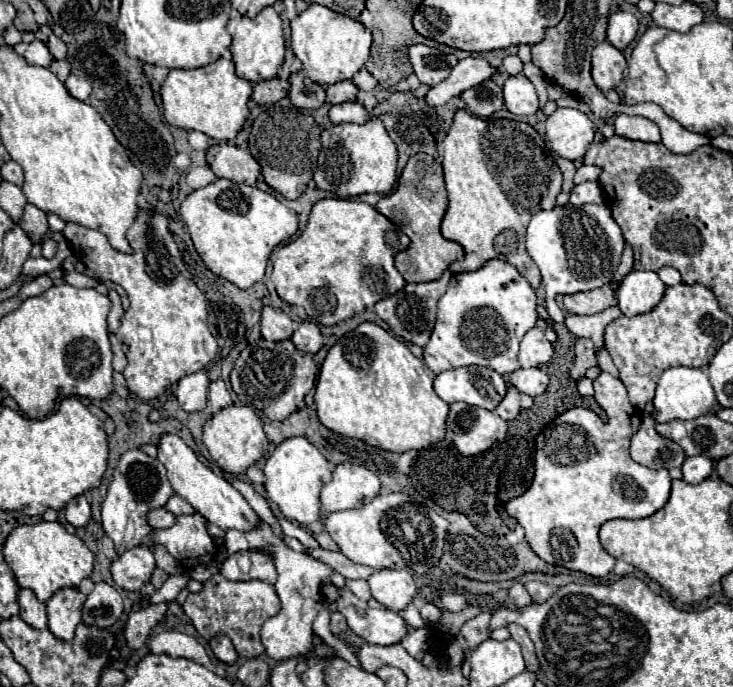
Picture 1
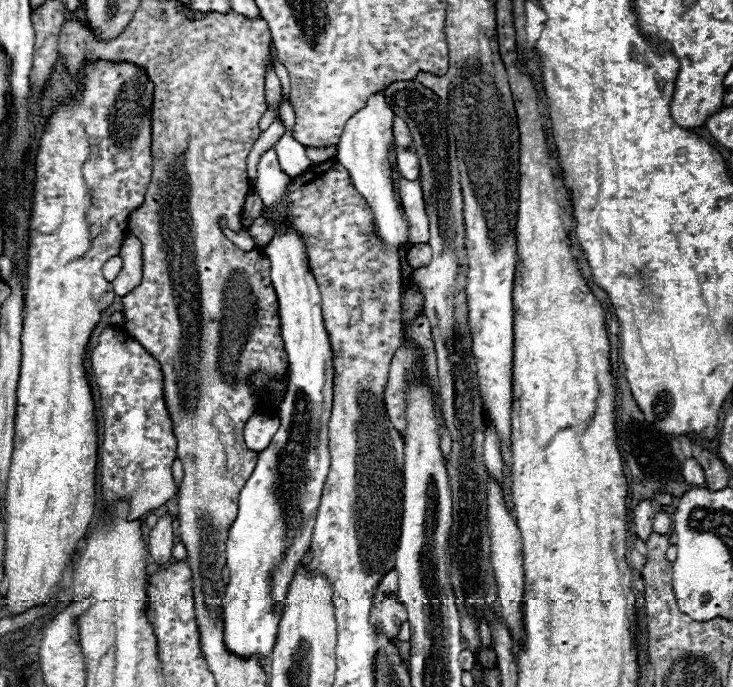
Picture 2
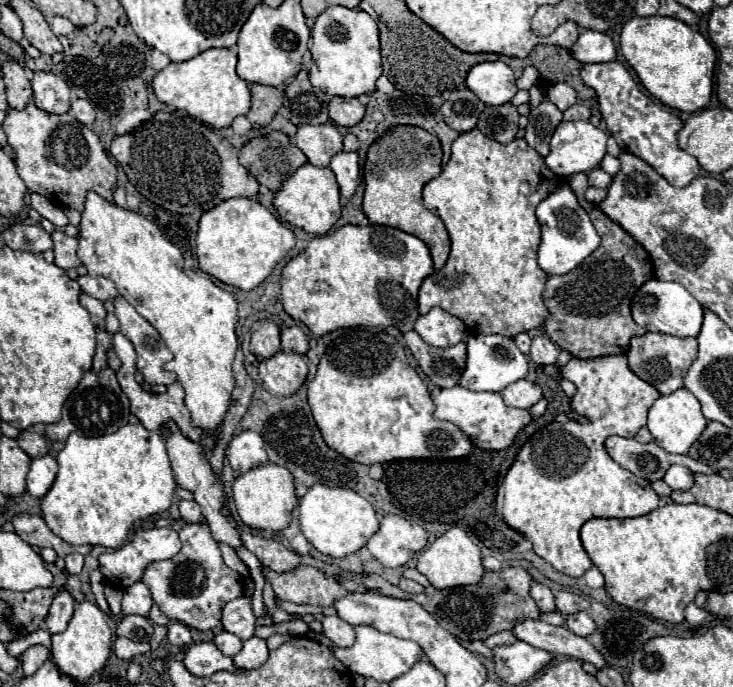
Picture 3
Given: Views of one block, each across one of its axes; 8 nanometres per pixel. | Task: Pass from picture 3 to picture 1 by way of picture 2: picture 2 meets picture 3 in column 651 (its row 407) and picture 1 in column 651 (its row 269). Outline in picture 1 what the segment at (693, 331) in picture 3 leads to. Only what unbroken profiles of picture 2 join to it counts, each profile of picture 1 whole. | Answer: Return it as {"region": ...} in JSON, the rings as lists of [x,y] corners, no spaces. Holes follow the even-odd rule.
{"region":[[[632,270],[618,288],[618,306],[626,316],[650,312],[664,296],[666,284],[656,272]]]}

